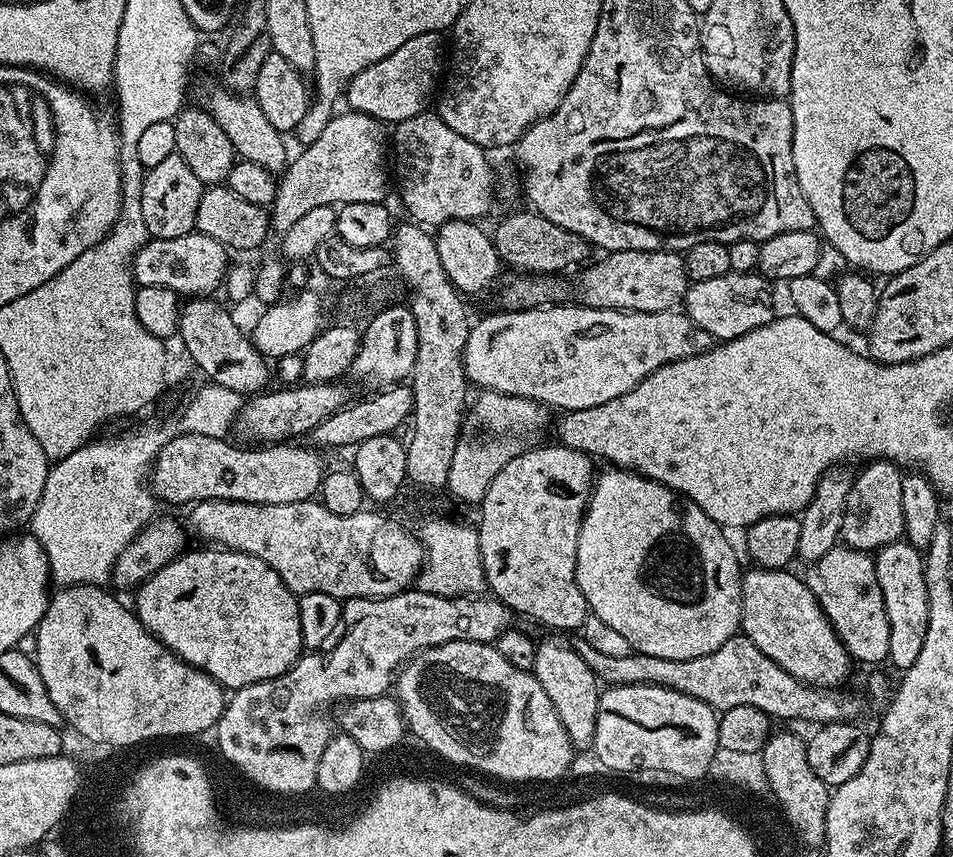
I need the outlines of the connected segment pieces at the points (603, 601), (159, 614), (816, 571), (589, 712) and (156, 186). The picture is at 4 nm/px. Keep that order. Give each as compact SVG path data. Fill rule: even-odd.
M615 466L607 469L595 477L592 486L592 496L588 500L588 508L584 511L584 521L578 534L578 562L576 563L576 577L578 586L586 598L591 615L602 618L613 630L618 630L630 642L633 650L642 654L654 654L654 658L698 658L702 654L710 654L722 646L730 637L741 631L740 615L742 614L742 594L744 581L742 567L732 544L727 540L725 529L715 524L693 500L680 496L670 490L665 484L654 482L637 472L627 472L624 468Z
M204 546L201 552L185 551L172 559L166 566L162 566L162 570L155 572L149 580L145 580L139 588L135 589L134 596L136 596L134 611L136 617L142 622L142 626L146 626L146 630L150 630L150 634L158 637L164 643L165 648L175 652L180 659L185 660L187 664L191 664L193 668L207 672L225 689L235 690L254 682L278 678L278 674L290 670L290 666L296 663L302 655L304 643L302 642L302 622L298 618L300 601L297 593L289 590L282 582L282 578L278 578L278 574L274 570L270 570L270 566L266 566L266 562L262 562L262 558L254 558L245 552L221 550L216 546Z
M837 546L830 550L830 554L822 554L822 558L818 558L818 562L807 571L808 588L816 595L820 609L826 614L853 661L885 663L890 650L890 622L886 618L882 586L878 586L875 559L867 552Z
M541 639L536 645L536 657L531 673L538 678L538 682L542 682L542 690L546 690L550 702L554 702L554 710L558 710L562 726L566 726L566 734L573 749L591 749L596 733L602 685L590 670L590 666L586 666L586 662L582 662L580 655L567 643L559 644L556 640Z
M174 155L166 158L158 166L147 169L142 182L142 219L146 222L146 230L153 240L165 240L166 238L182 238L182 234L190 234L196 226L198 214L198 202L202 202L205 184L198 182L198 177L182 162L180 156Z

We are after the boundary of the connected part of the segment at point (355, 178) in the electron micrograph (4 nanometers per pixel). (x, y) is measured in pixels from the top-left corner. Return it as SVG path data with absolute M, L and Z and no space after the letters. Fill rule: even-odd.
M353 110L333 115L317 141L305 145L281 173L270 205L271 235L282 238L307 211L317 206L339 206L350 202L383 203L388 180L390 184L389 140L390 132L385 122L372 115Z

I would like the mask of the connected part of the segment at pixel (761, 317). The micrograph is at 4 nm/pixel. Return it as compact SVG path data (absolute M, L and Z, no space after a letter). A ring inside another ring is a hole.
M730 271L718 278L689 283L682 308L694 324L712 336L713 341L733 340L774 319L772 292L768 287L769 281L756 272Z

